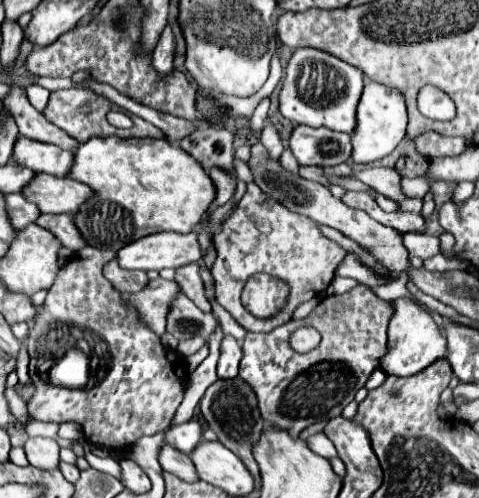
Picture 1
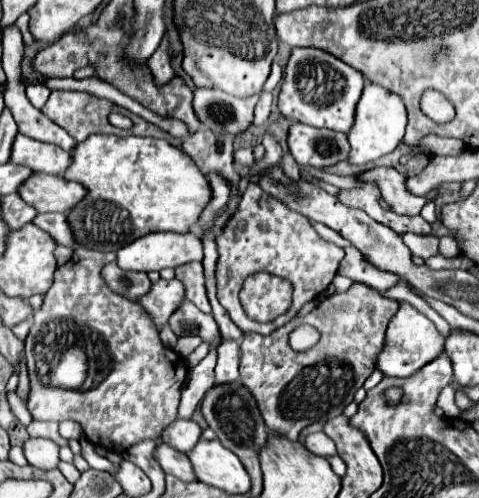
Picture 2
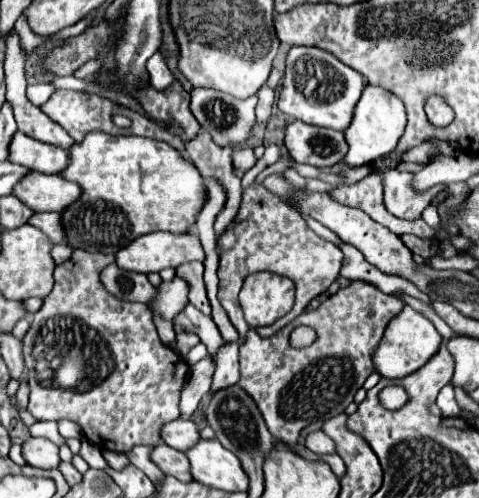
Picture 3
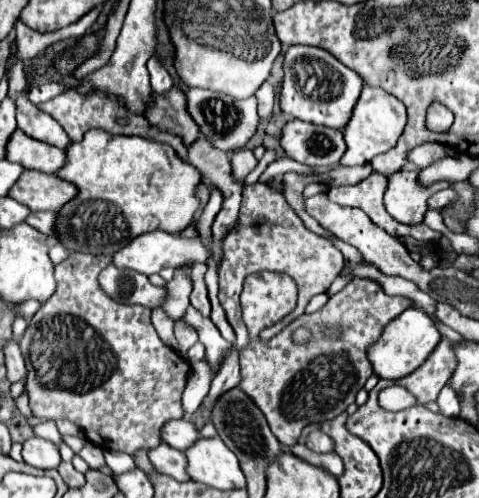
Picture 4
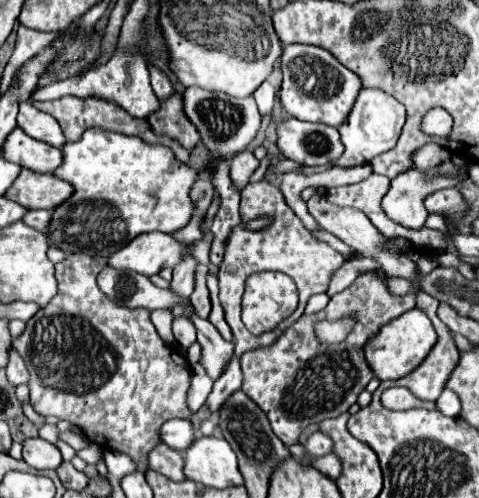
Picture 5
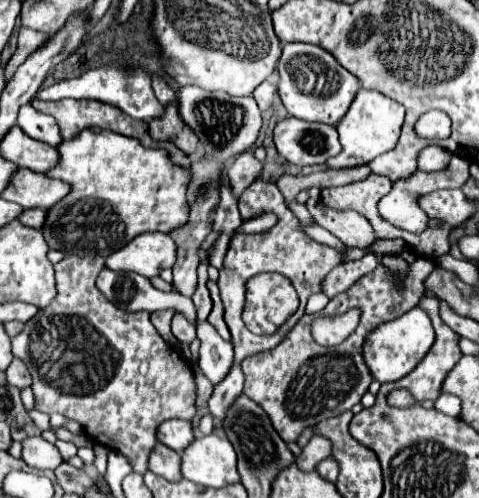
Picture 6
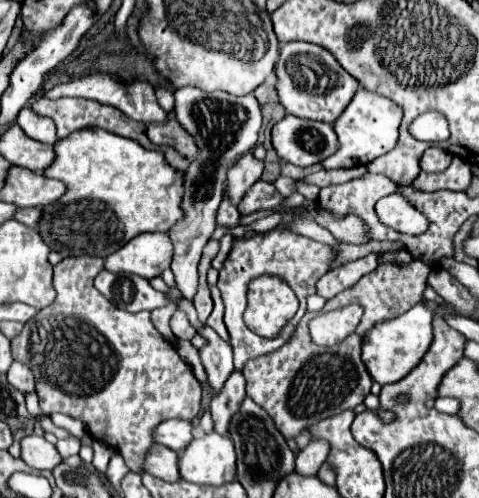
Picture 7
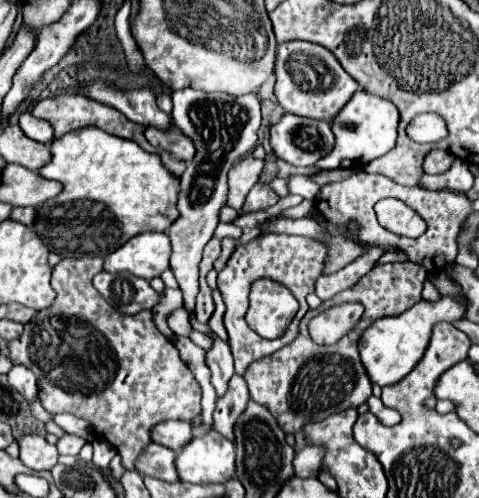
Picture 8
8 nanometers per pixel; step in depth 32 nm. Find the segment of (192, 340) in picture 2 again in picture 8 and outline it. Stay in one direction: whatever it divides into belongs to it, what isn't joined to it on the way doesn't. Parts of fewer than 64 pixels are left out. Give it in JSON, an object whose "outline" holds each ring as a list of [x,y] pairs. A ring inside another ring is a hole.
{"outline":[[[178,308],[174,310],[170,316],[168,316],[168,326],[174,334],[182,334],[182,336],[188,336],[190,332],[190,320],[188,320],[188,312],[184,308]]]}

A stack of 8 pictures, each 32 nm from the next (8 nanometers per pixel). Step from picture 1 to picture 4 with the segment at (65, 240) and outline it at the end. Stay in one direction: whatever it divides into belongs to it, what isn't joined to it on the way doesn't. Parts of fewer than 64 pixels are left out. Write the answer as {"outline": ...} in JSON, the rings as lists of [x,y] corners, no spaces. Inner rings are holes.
{"outline":[[[32,212],[26,220],[30,226],[34,226],[36,230],[40,230],[42,234],[46,234],[50,238],[50,242],[56,242],[56,238],[52,236],[52,228],[54,228],[54,212]]]}

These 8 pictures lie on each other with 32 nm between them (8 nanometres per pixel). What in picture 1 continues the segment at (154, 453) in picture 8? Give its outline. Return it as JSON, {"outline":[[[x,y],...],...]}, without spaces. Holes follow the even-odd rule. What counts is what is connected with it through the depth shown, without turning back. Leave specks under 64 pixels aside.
{"outline":[[[164,444],[160,448],[158,460],[160,460],[160,466],[164,468],[164,472],[170,472],[170,474],[178,476],[180,480],[184,480],[184,482],[196,482],[198,480],[196,468],[194,468],[192,460],[188,458],[188,454],[172,448],[170,444]]]}

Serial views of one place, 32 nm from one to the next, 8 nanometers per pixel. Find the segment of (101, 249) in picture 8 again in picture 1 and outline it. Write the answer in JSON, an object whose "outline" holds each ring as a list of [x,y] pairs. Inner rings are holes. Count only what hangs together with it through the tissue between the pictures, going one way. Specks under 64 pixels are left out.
{"outline":[[[92,136],[92,140],[80,144],[74,152],[74,164],[68,172],[68,178],[80,180],[94,190],[94,196],[80,206],[80,212],[74,214],[74,224],[84,238],[86,246],[104,248],[118,252],[122,246],[154,234],[154,232],[190,232],[204,216],[204,210],[214,200],[214,184],[202,166],[186,154],[180,146],[172,146],[168,140],[152,138],[118,138],[118,136]]]}

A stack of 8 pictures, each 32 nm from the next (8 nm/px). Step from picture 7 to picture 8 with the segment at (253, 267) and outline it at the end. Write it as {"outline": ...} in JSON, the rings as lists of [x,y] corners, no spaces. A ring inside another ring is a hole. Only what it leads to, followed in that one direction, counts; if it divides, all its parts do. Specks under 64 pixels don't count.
{"outline":[[[260,234],[256,240],[244,244],[244,246],[238,246],[234,250],[226,268],[218,274],[218,288],[226,302],[224,324],[226,324],[226,330],[230,336],[228,344],[230,344],[232,356],[234,356],[236,374],[244,376],[244,372],[246,372],[248,364],[252,364],[252,360],[260,360],[262,356],[268,356],[268,354],[280,350],[282,346],[290,344],[298,336],[298,324],[308,310],[306,296],[308,296],[308,292],[314,292],[314,282],[324,268],[324,258],[326,258],[326,246],[322,242],[316,242],[316,240],[304,238],[304,236]],[[260,278],[268,278],[278,284],[284,284],[284,288],[290,288],[290,292],[300,300],[300,310],[298,310],[296,318],[286,328],[284,336],[276,338],[276,340],[264,340],[262,336],[256,336],[256,332],[252,332],[252,328],[248,328],[248,324],[244,322],[244,312],[248,312],[250,288]]]}

